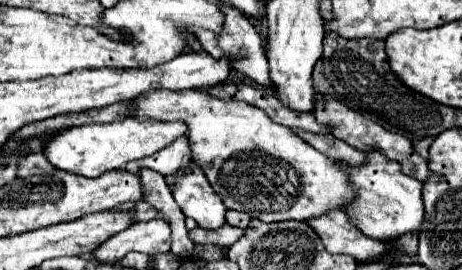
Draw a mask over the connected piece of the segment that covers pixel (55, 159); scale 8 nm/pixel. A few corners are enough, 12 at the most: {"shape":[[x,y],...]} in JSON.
{"shape":[[185,123],[83,125],[45,145],[55,169],[99,177],[167,147]]}

